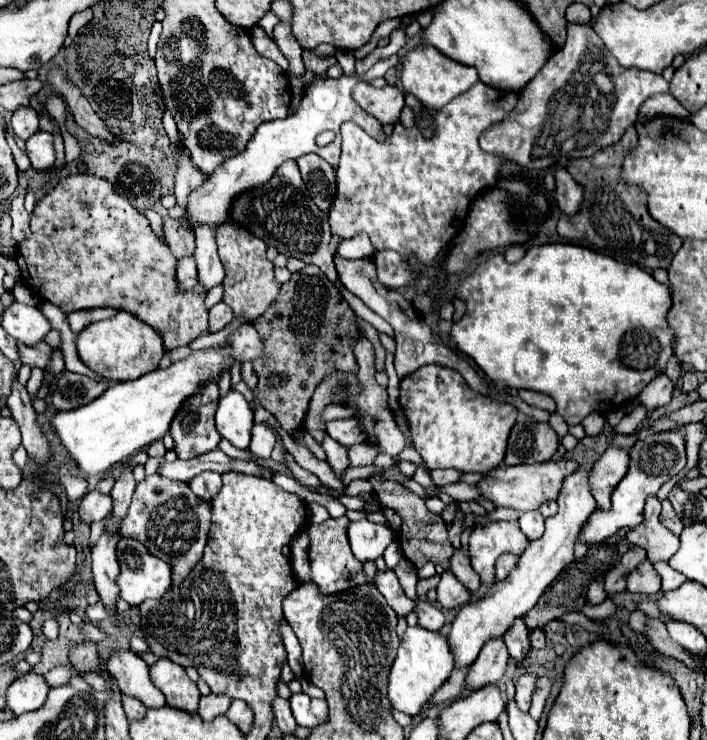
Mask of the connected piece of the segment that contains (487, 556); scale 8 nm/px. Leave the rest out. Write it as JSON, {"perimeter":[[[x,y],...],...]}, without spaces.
{"perimeter":[[[486,521],[474,525],[470,533],[472,567],[484,585],[492,585],[496,581],[494,563],[502,553],[522,555],[526,547],[528,539],[520,531],[518,521]]]}

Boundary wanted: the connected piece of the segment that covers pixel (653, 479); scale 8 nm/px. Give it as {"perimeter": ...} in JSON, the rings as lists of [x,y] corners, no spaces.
{"perimeter":[[[670,429],[670,431],[662,431],[662,433],[648,435],[644,439],[638,439],[628,453],[630,453],[630,467],[628,467],[628,473],[624,475],[624,479],[616,485],[616,489],[612,493],[612,509],[608,509],[608,511],[596,509],[590,515],[590,519],[586,521],[578,541],[586,543],[586,545],[602,543],[608,537],[612,537],[614,533],[618,533],[622,527],[640,525],[640,521],[644,521],[642,517],[644,517],[646,497],[656,495],[658,489],[670,477],[678,475],[686,467],[686,443],[684,443],[684,435],[678,429]]]}

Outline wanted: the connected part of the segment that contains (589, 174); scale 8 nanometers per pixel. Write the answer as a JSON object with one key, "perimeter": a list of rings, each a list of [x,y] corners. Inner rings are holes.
{"perimeter":[[[630,127],[616,145],[600,149],[588,159],[574,159],[568,163],[568,173],[584,187],[584,201],[574,215],[560,215],[558,235],[572,241],[586,241],[604,255],[614,257],[622,263],[632,263],[644,269],[668,269],[682,239],[652,219],[646,207],[646,193],[638,185],[628,185],[622,181],[622,163],[628,151],[636,147],[638,133]]]}

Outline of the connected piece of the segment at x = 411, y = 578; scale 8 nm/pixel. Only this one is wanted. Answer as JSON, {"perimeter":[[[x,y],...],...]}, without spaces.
{"perimeter":[[[402,557],[400,563],[398,563],[392,571],[396,573],[396,577],[398,577],[398,581],[400,581],[404,593],[406,593],[410,599],[418,599],[418,595],[416,595],[416,583],[418,583],[416,567],[414,567],[410,561],[406,561],[406,557]]]}

